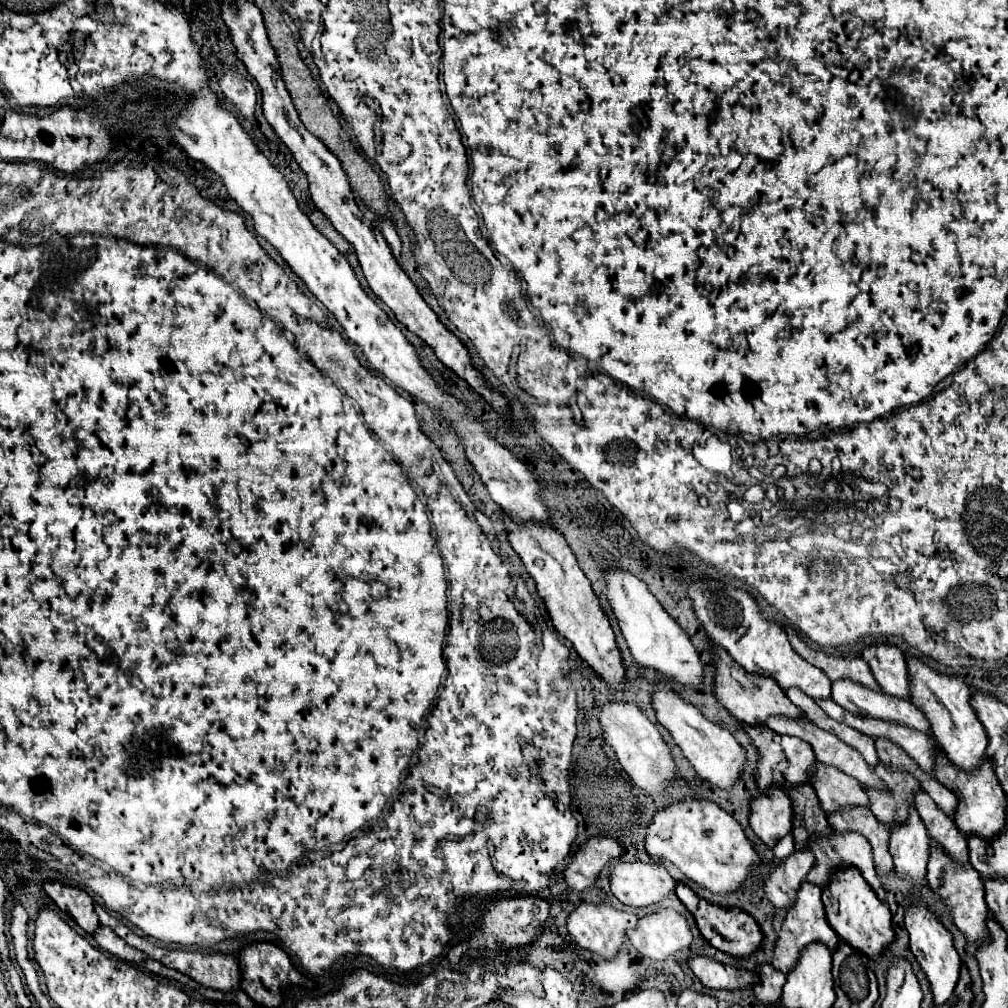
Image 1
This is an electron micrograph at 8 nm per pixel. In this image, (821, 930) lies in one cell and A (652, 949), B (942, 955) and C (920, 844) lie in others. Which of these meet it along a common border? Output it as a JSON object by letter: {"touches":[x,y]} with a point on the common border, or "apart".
{"A":"apart","B":"apart","C":"apart"}

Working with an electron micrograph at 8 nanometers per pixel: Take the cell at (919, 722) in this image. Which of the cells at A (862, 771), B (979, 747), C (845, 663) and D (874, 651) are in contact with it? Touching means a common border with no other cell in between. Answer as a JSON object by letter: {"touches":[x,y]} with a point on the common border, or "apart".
{"A":"apart","B":{"touches":[923,713]},"C":{"touches":[858,683]},"D":{"touches":[894,695]}}

